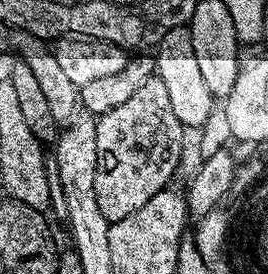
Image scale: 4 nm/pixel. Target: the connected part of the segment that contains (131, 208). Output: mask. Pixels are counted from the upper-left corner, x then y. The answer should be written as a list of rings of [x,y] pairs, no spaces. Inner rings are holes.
[[[152,77],[124,101],[117,109],[109,109],[109,113],[95,119],[97,129],[97,177],[95,178],[95,196],[101,213],[105,213],[108,223],[113,224],[129,217],[129,213],[137,213],[149,197],[164,190],[167,183],[175,175],[179,167],[179,158],[183,155],[183,134],[185,128],[177,121],[177,113],[173,113],[173,105],[169,102],[169,93],[165,89],[165,81]]]

